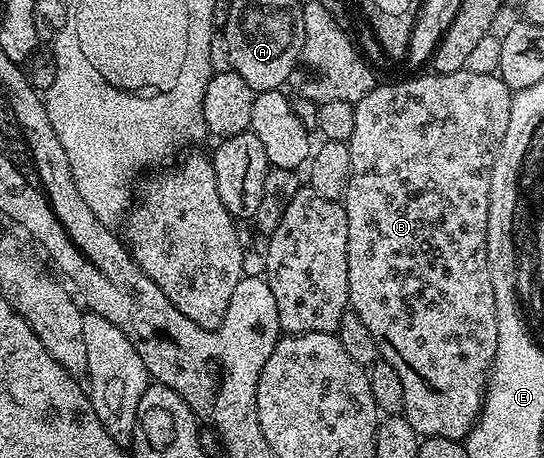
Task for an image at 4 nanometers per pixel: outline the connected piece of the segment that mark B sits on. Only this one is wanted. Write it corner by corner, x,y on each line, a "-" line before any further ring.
457,70
451,74
427,72
423,78
406,78
403,82
375,85
359,102
354,103
356,128
352,128
349,148
352,152
352,172
348,180
344,205
348,216
348,292
349,309
372,332
380,358
396,368
404,386
402,414
423,439
447,438
453,442
465,439
482,413
482,399
498,347
496,328
496,296
492,296
492,276
488,276
488,188
492,164
508,129
508,112
512,92
497,74
481,74

